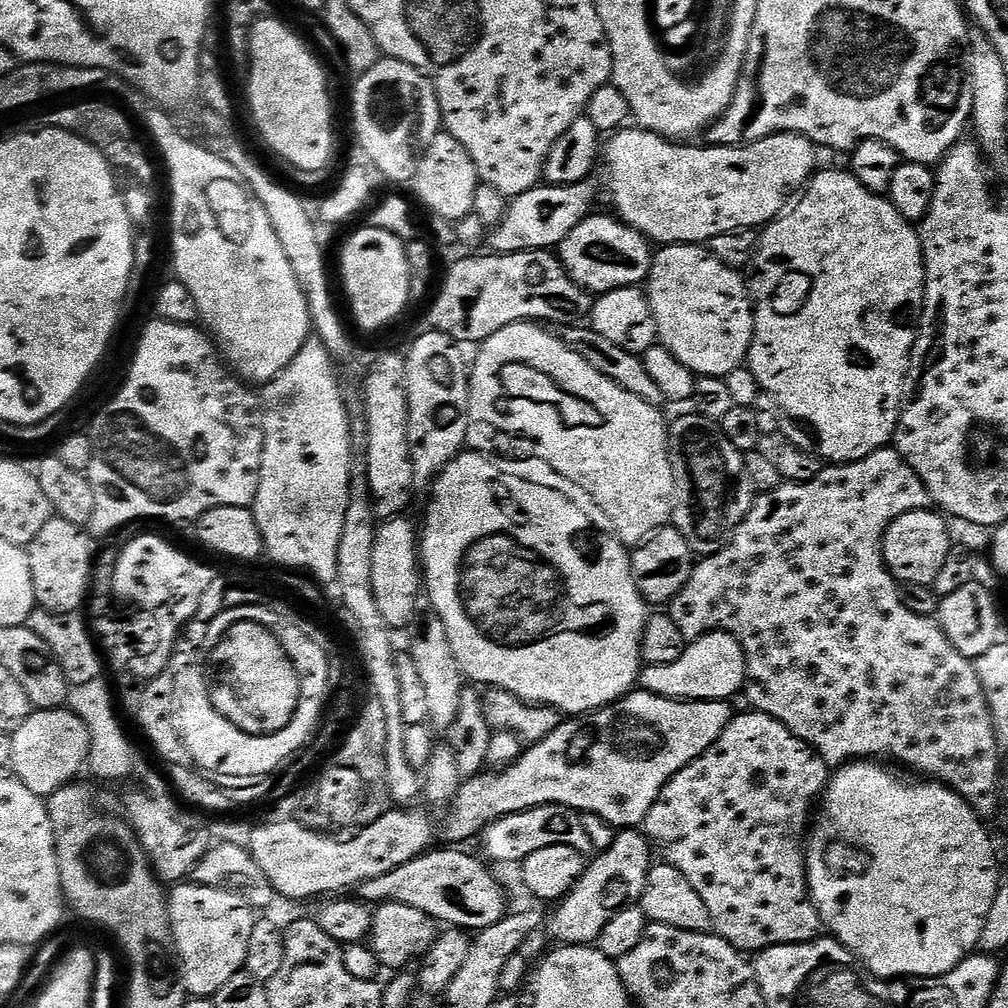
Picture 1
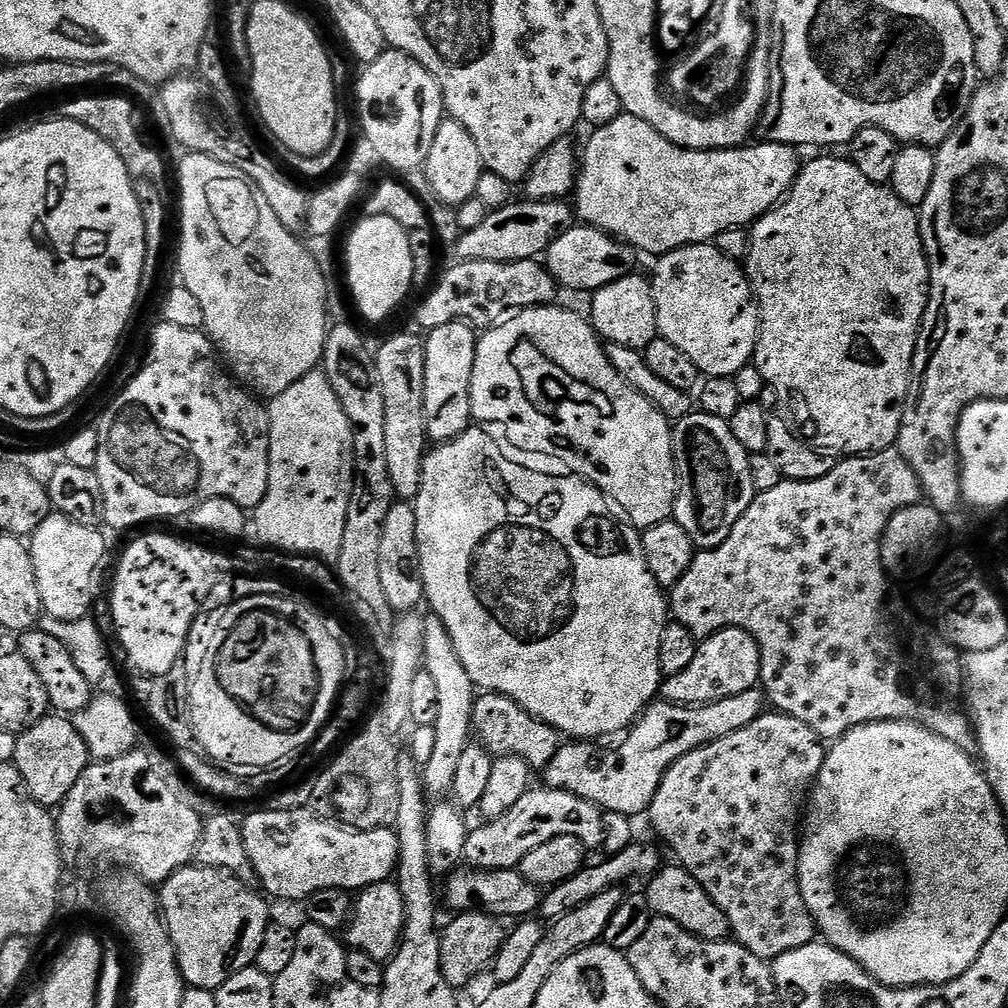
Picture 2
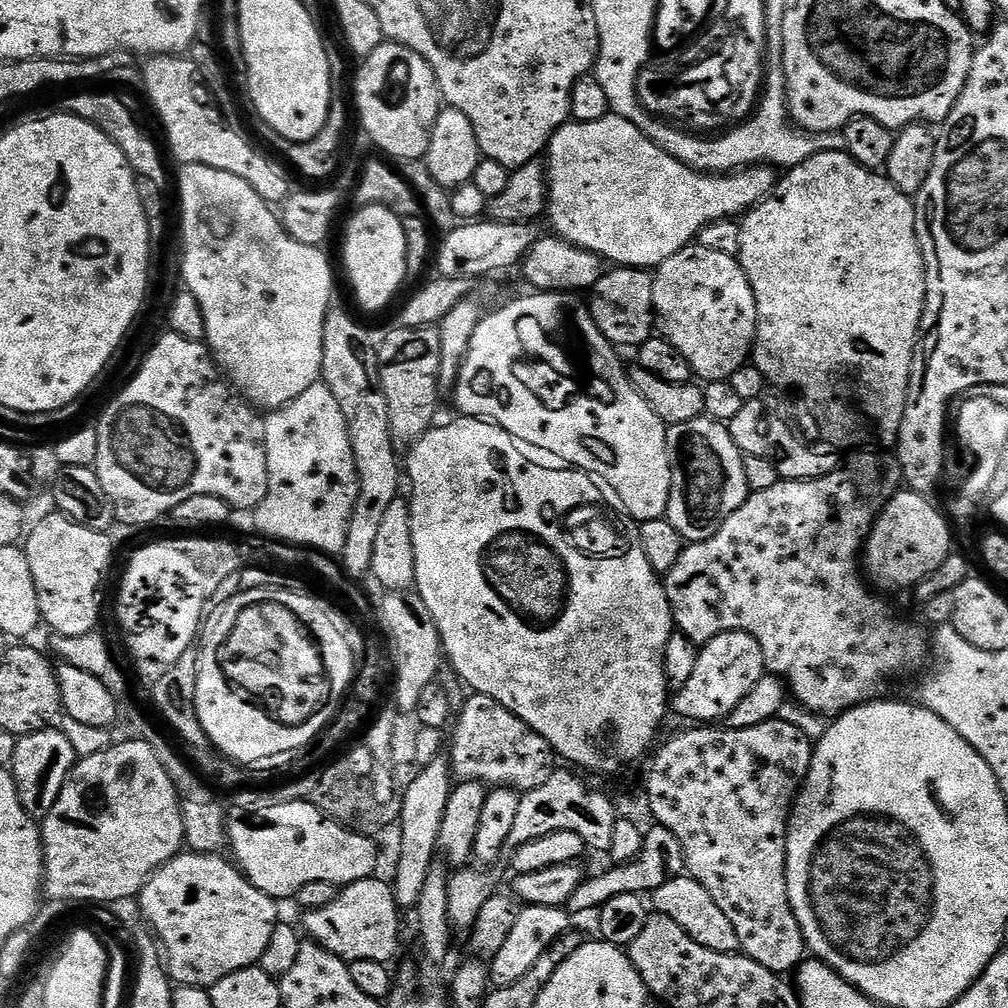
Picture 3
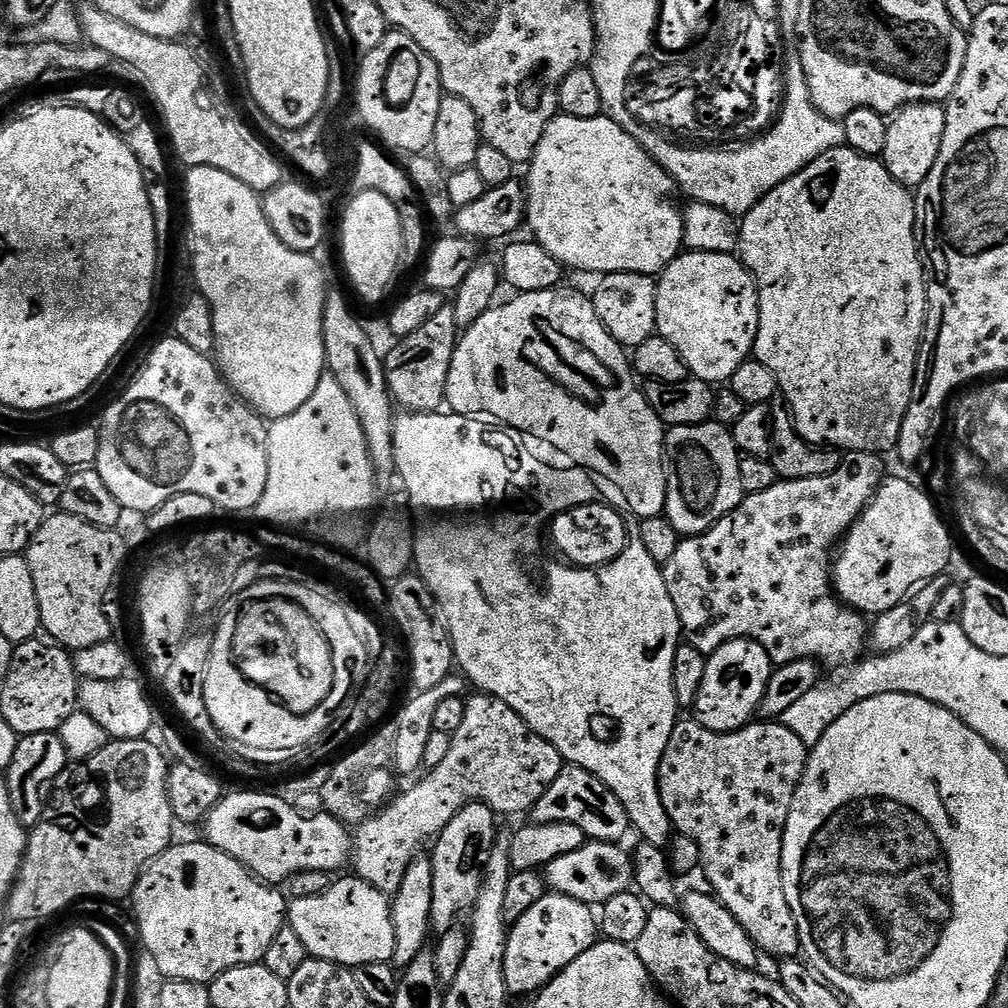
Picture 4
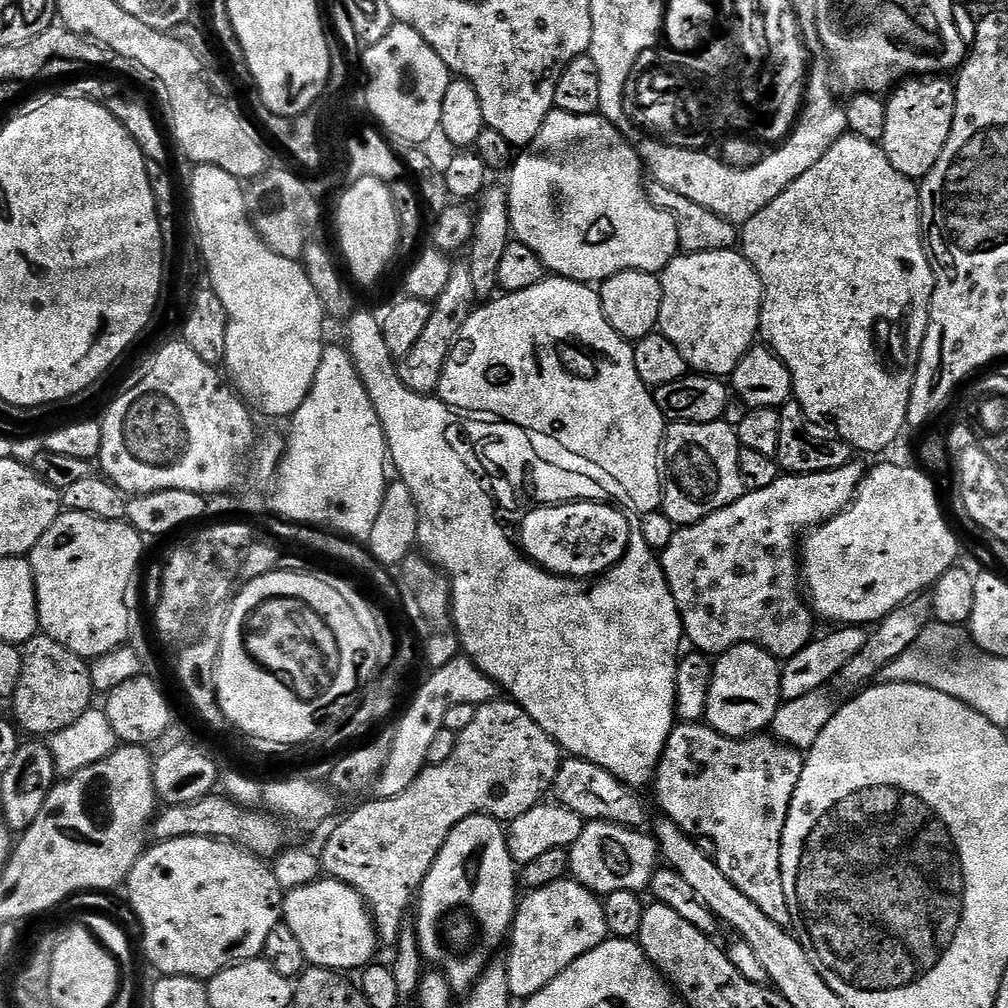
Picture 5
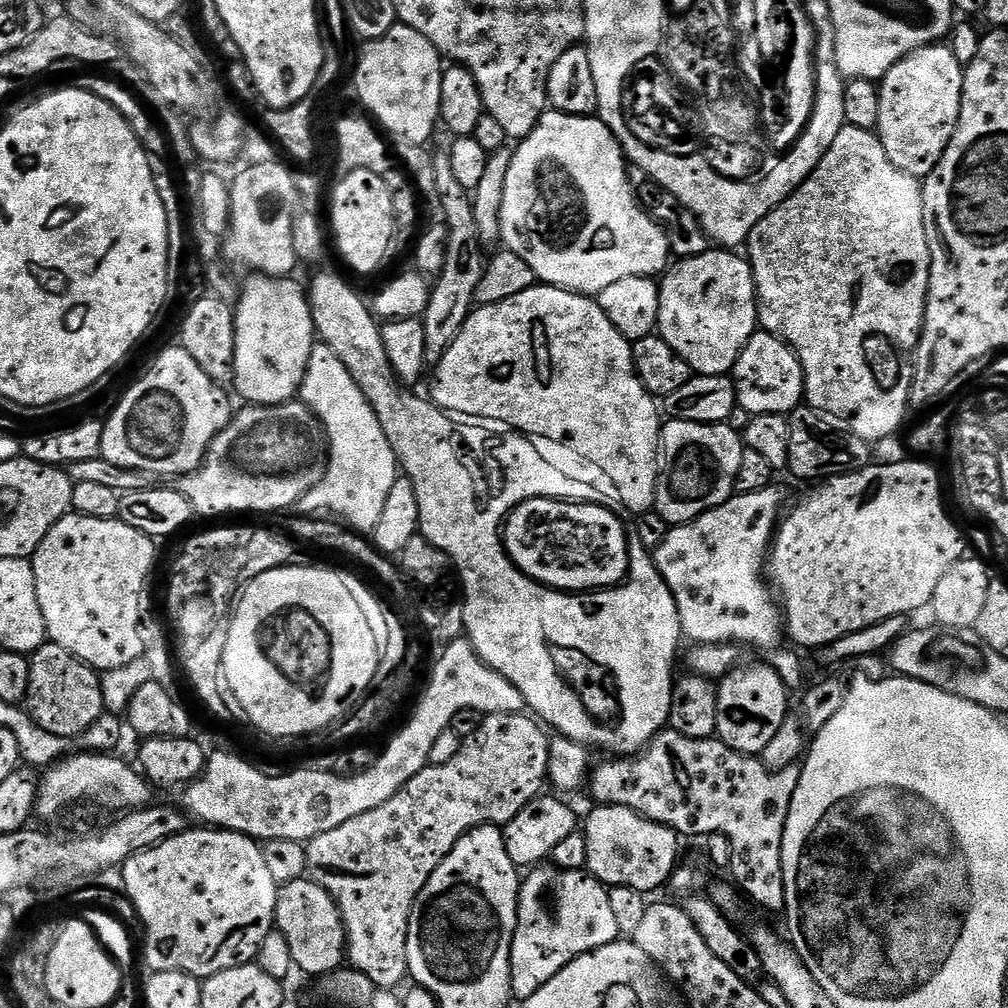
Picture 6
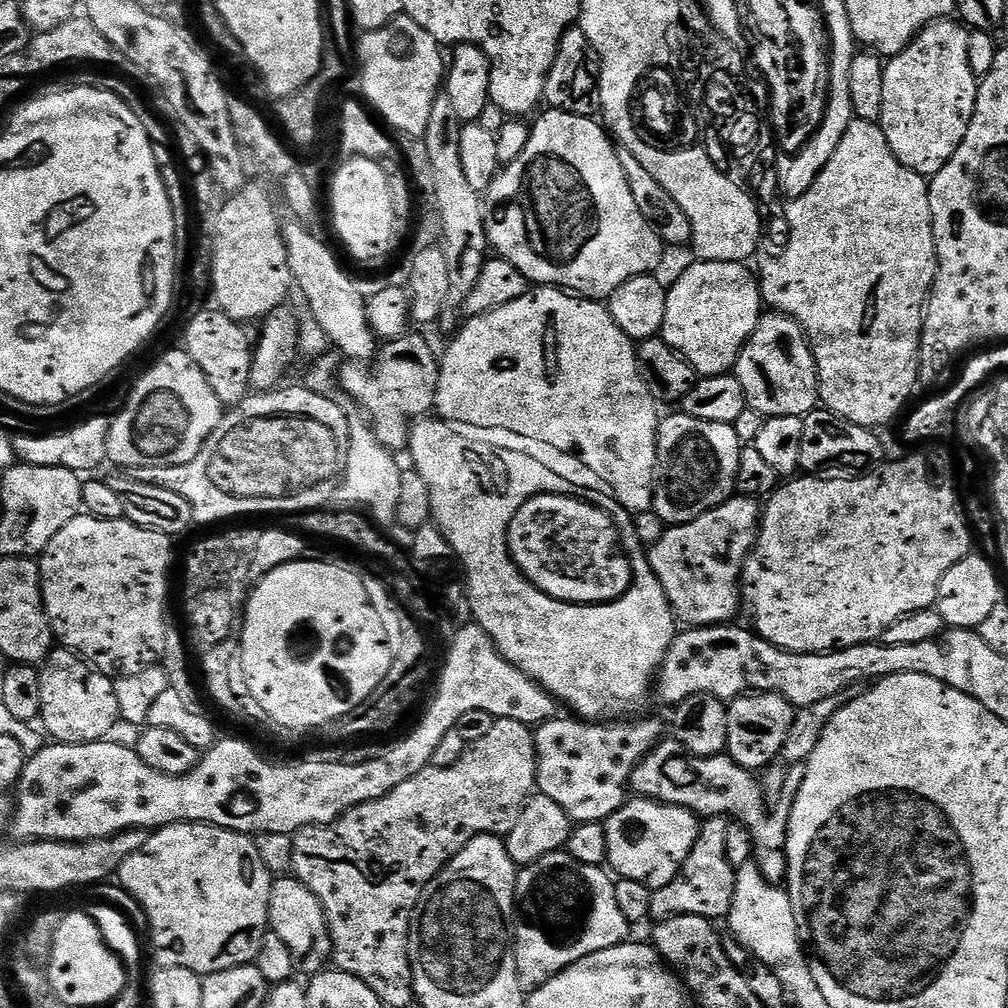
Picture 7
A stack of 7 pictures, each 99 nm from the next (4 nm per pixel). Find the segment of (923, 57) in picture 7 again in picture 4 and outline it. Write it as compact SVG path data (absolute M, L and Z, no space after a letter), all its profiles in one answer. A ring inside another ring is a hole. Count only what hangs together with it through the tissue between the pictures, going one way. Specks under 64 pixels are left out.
M937 102L907 104L888 120L886 130L886 150L883 162L886 170L902 187L915 190L934 170L934 162L938 162L938 150L942 150L942 134L946 134L945 105Z

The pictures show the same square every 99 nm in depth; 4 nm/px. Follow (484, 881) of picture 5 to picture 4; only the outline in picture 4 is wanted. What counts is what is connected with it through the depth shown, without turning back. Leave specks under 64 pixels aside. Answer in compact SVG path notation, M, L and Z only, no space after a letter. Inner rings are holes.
M468 804L462 810L458 810L458 814L454 814L454 818L450 818L450 822L446 826L446 830L442 830L440 835L434 841L436 849L430 852L430 859L433 866L433 908L431 927L437 933L443 934L457 923L456 920L460 915L467 913L475 904L478 898L479 888L483 882L484 864L490 858L492 844L498 835L496 828L497 813L485 804Z

